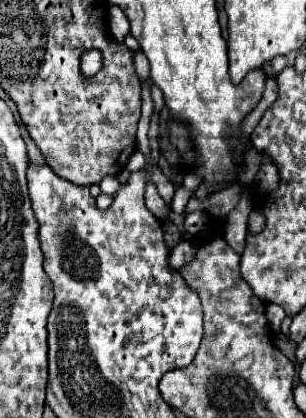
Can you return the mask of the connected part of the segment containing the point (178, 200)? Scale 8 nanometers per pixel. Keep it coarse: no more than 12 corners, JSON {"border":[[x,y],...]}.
{"border":[[177,187],[171,209],[181,213],[193,197],[185,187]]}

